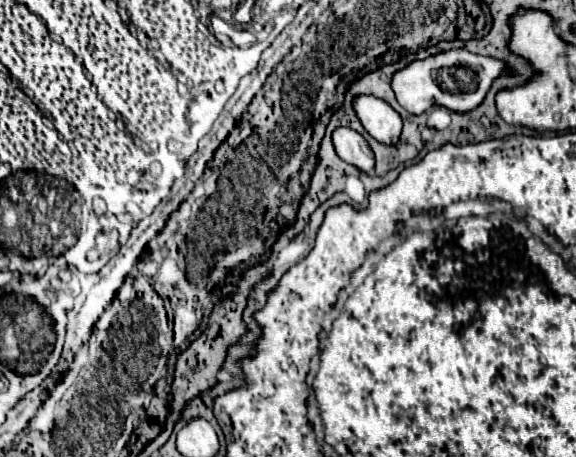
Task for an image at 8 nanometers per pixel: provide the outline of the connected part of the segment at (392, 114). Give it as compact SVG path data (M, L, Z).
M358 96L354 100L354 110L364 126L364 130L378 142L392 146L398 142L402 132L400 114L376 96Z

